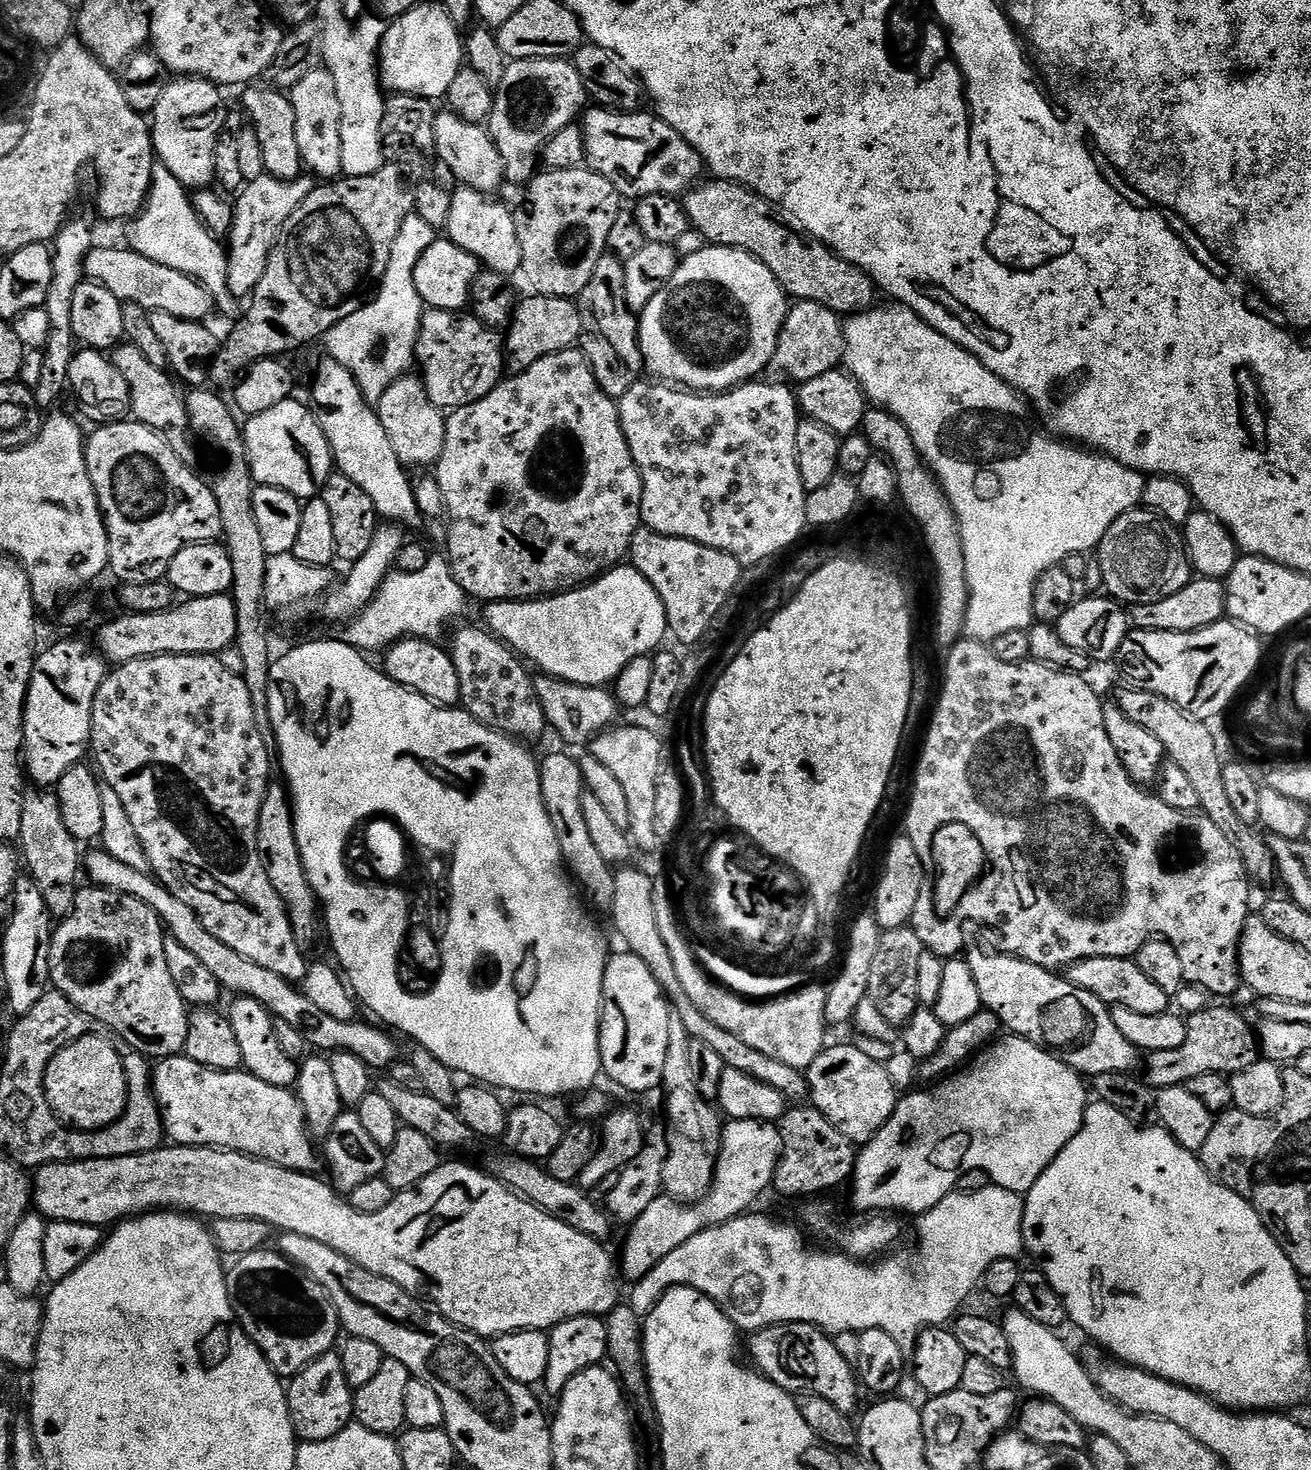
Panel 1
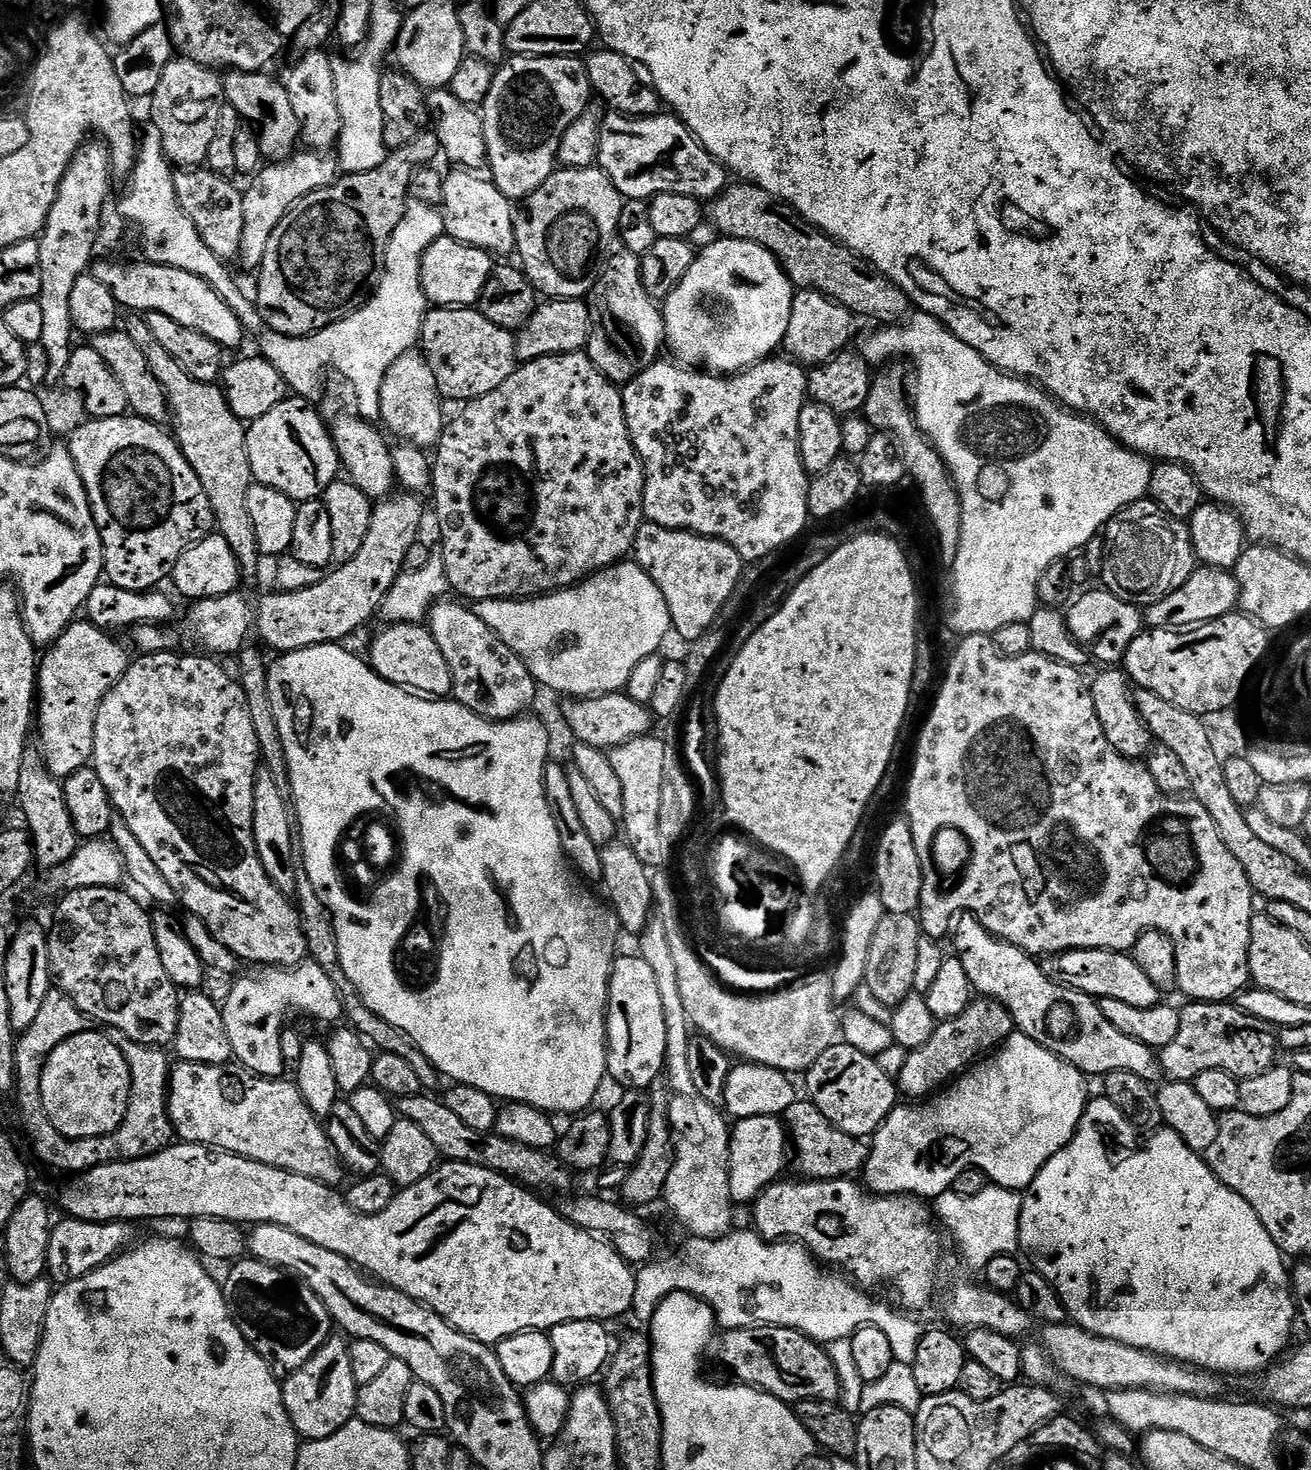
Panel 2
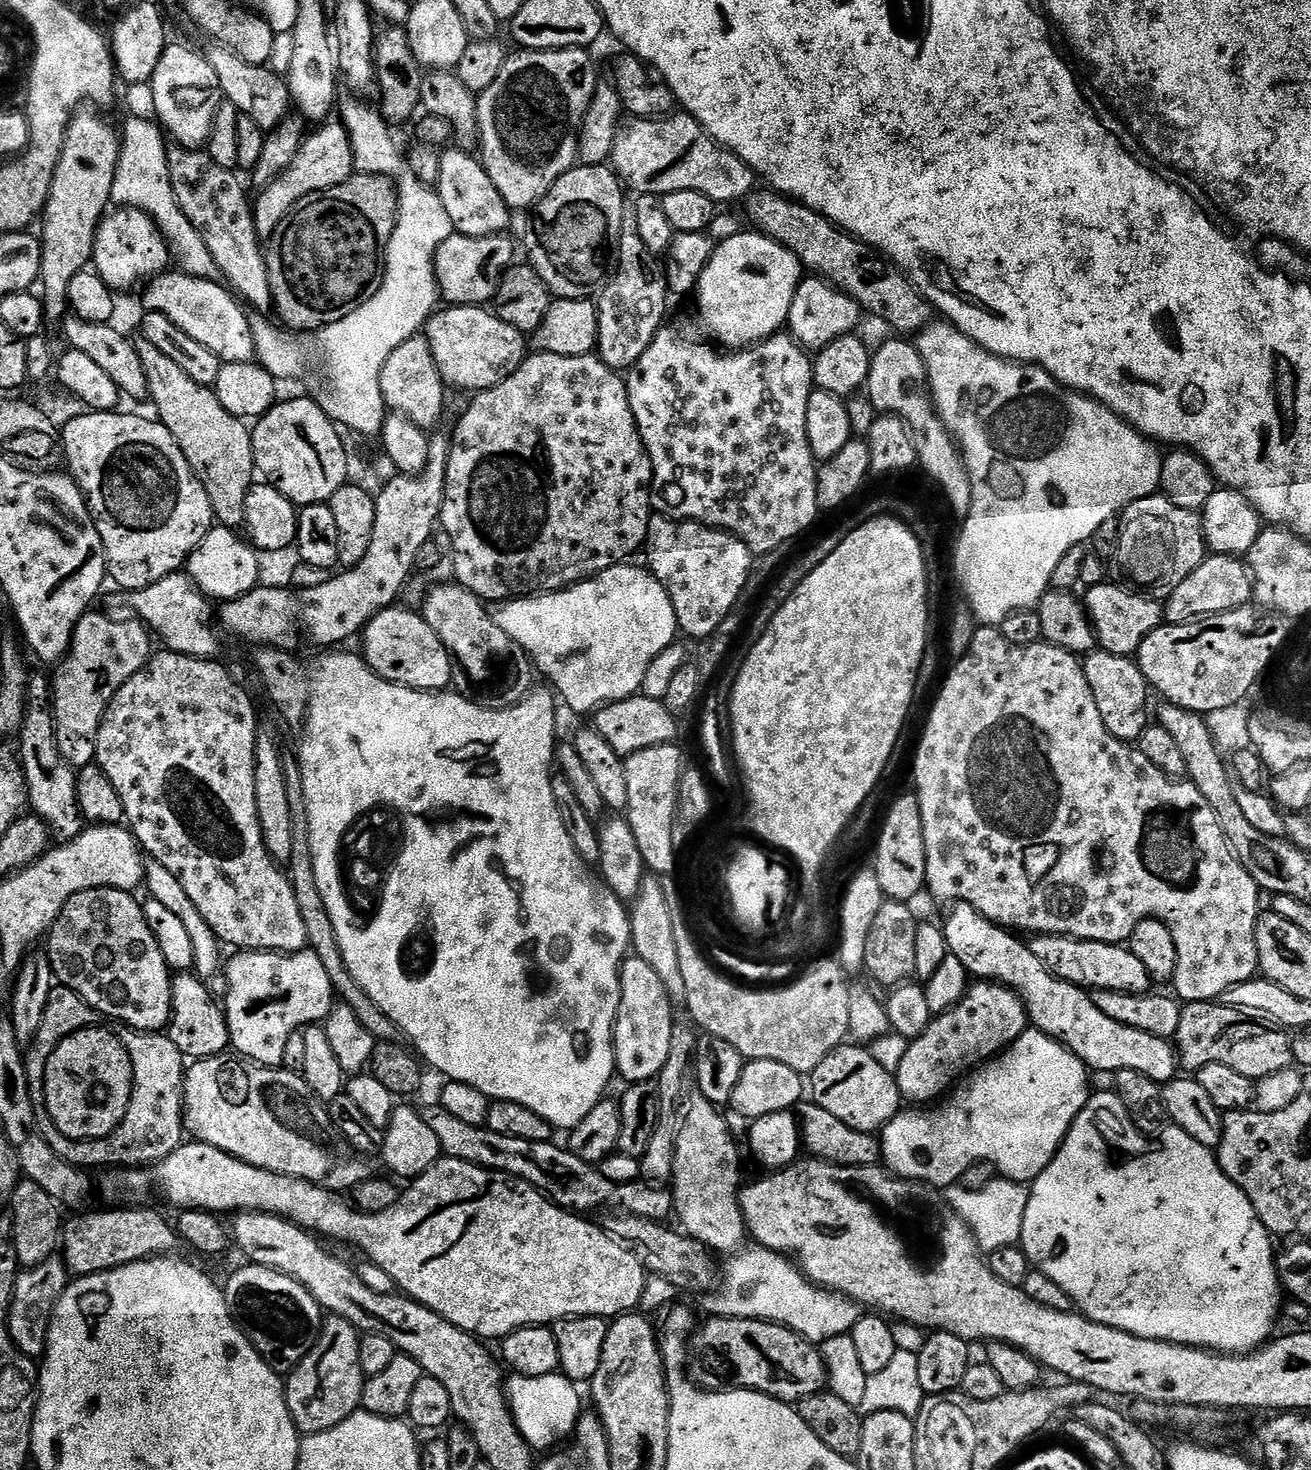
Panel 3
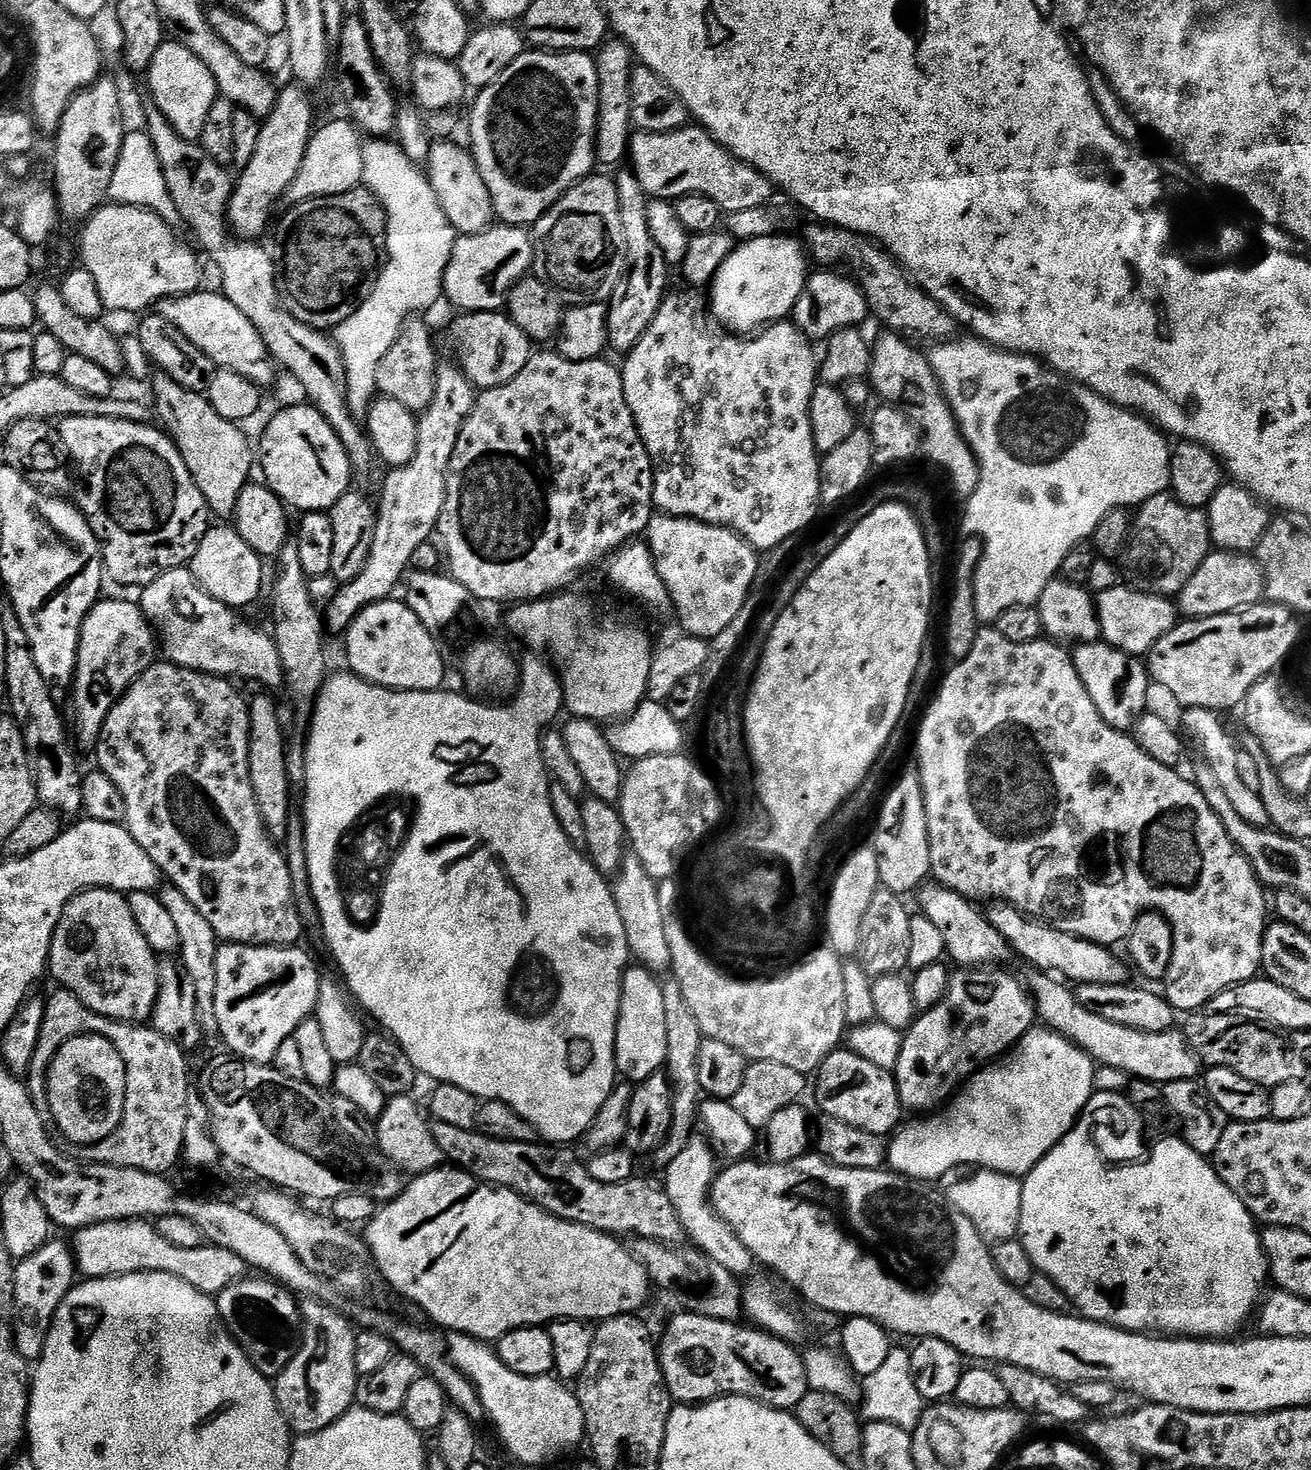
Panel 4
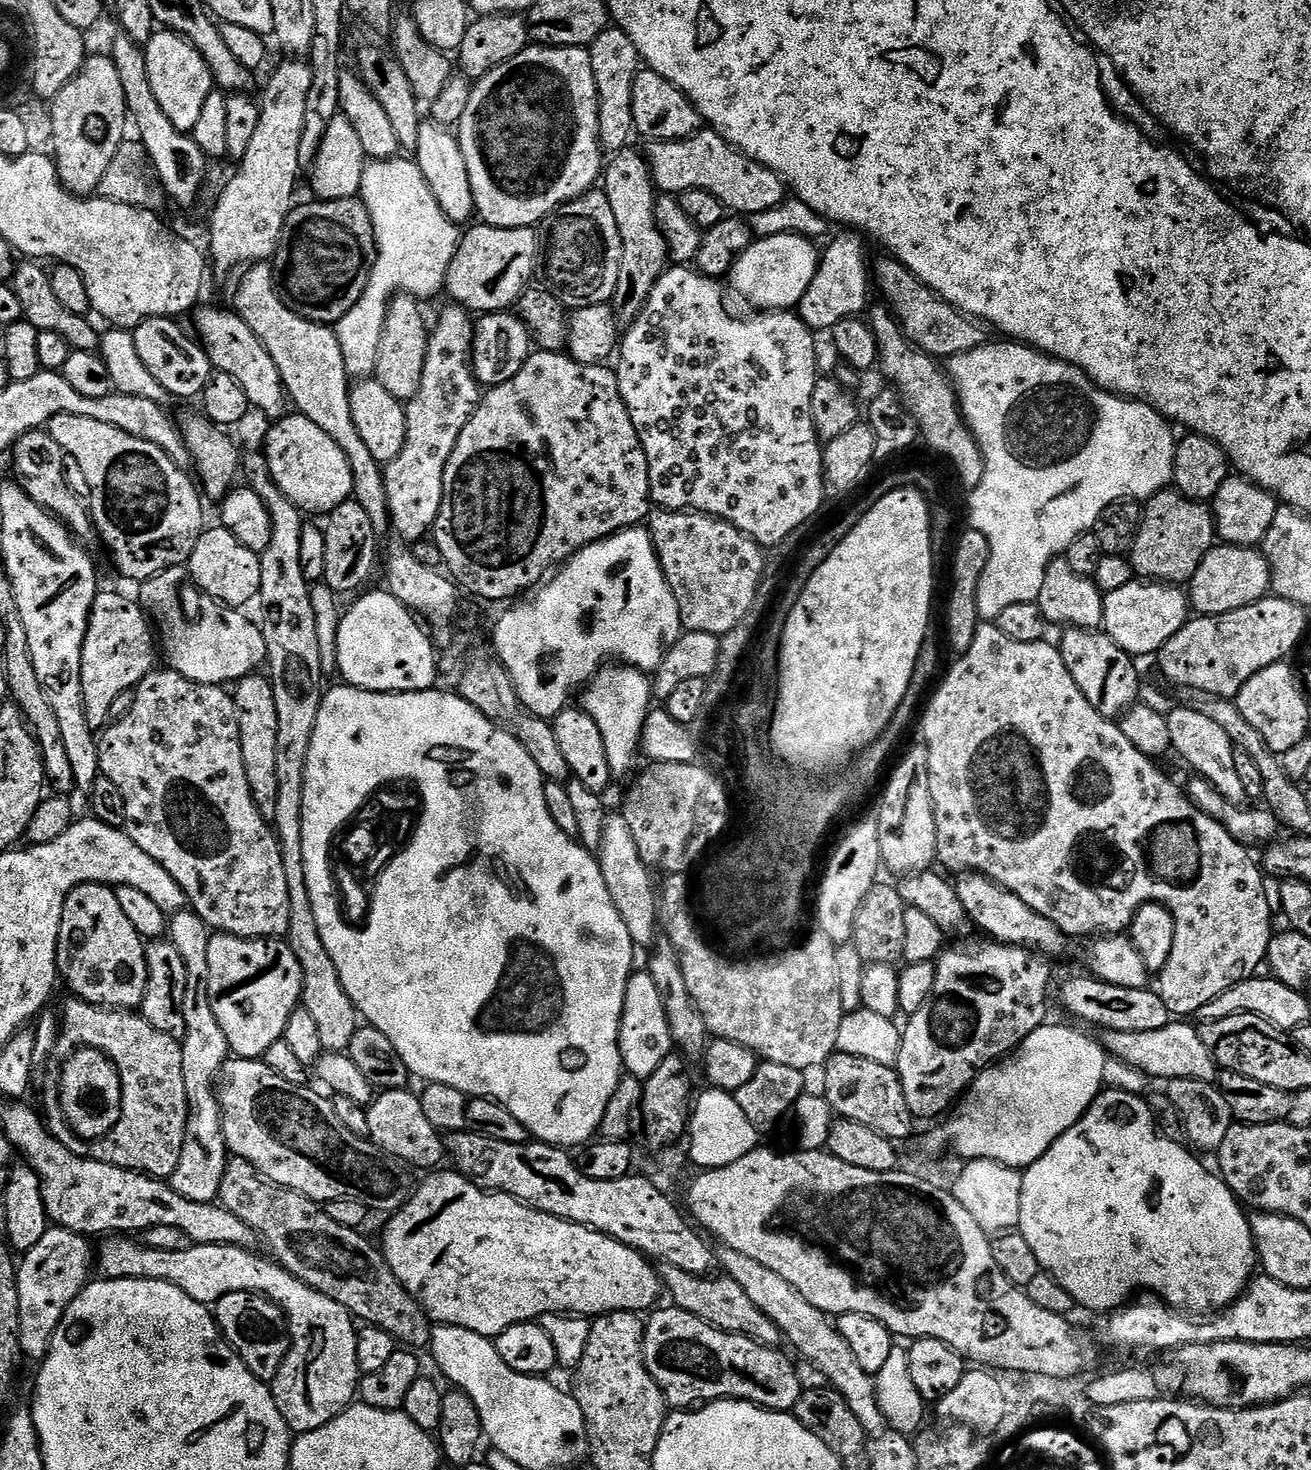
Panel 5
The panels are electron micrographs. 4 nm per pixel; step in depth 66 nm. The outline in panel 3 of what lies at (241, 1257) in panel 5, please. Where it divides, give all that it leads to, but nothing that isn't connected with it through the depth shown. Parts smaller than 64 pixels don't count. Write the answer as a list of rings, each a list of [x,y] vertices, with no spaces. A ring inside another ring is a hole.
[[[114,1206],[110,1212],[85,1211],[73,1215],[73,1220],[65,1219],[58,1236],[58,1252],[69,1273],[76,1278],[93,1276],[139,1260],[171,1257],[176,1244],[178,1248],[173,1225],[164,1221],[162,1213],[144,1207],[148,1206]],[[329,1315],[323,1321],[322,1327],[317,1335],[316,1341],[312,1343],[312,1348],[302,1358],[302,1362],[297,1364],[291,1372],[287,1373],[286,1383],[283,1385],[284,1401],[288,1407],[288,1412],[292,1415],[292,1421],[296,1424],[296,1431],[301,1434],[313,1436],[319,1432],[330,1430],[334,1426],[338,1426],[342,1422],[346,1422],[346,1418],[350,1418],[360,1408],[360,1390],[362,1387],[362,1373],[359,1369],[360,1363],[358,1362],[358,1350],[360,1349],[360,1336],[358,1335],[352,1324],[346,1322],[341,1316]]]

